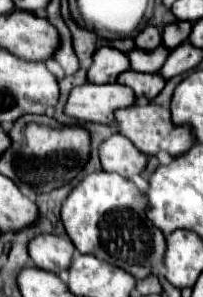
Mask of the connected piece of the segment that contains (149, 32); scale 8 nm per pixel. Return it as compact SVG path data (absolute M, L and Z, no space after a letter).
M146 26L144 30L138 32L138 36L134 40L136 40L136 48L154 50L154 48L158 48L162 44L162 34L160 34L160 28Z

